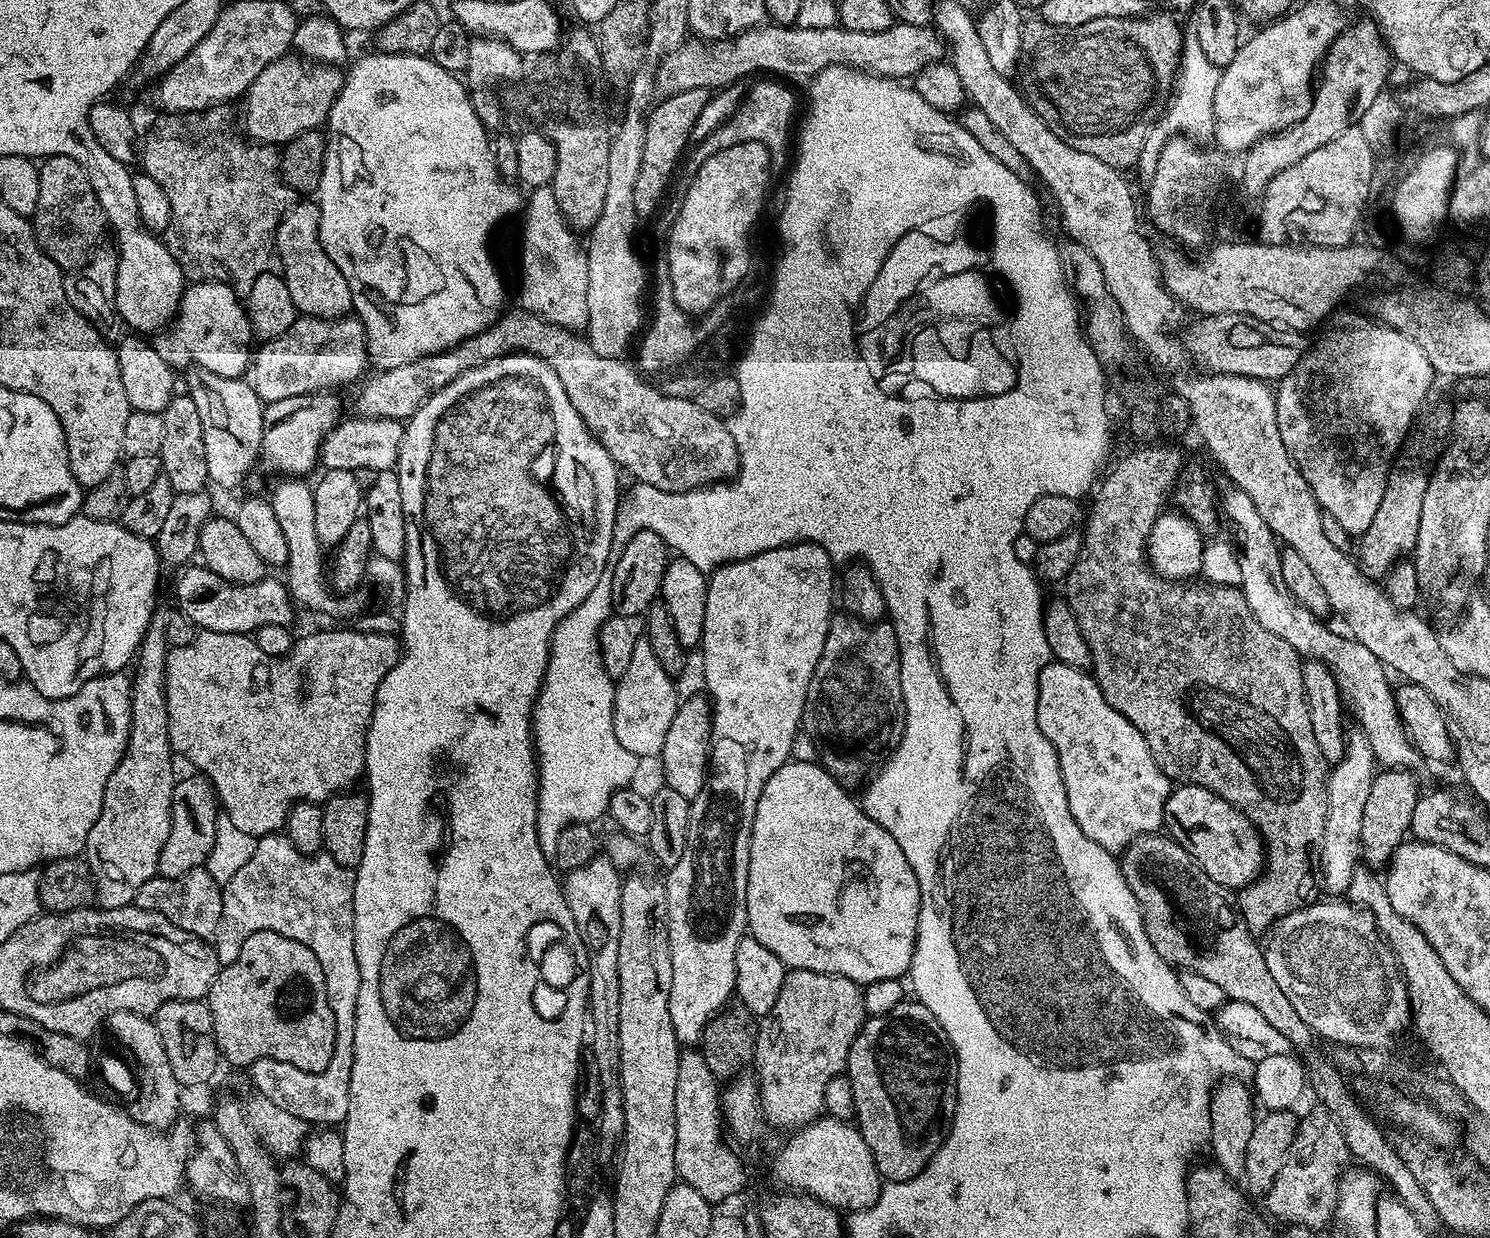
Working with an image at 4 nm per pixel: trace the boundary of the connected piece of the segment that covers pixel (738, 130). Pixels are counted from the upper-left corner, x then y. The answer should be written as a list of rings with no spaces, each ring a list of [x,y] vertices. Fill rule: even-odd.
[[[770,78],[761,79],[762,82],[754,82],[747,91],[743,101],[739,104],[734,113],[716,128],[705,140],[697,143],[693,150],[696,155],[689,153],[684,160],[688,169],[694,170],[708,157],[712,157],[718,150],[726,146],[737,145],[738,142],[762,142],[771,154],[772,169],[778,172],[782,163],[786,160],[788,150],[788,134],[794,114],[794,96],[782,84],[781,81]],[[773,80],[774,82],[770,81]]]

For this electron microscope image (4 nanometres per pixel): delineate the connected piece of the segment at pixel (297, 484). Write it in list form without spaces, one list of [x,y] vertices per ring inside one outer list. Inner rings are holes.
[[[284,478],[281,484],[270,495],[270,503],[274,510],[274,518],[278,518],[278,526],[282,526],[282,534],[286,537],[288,562],[286,565],[286,583],[288,595],[295,607],[309,608],[309,613],[326,613],[338,622],[344,622],[360,616],[364,611],[364,602],[359,595],[339,595],[330,591],[326,583],[326,560],[320,557],[322,545],[314,530],[314,498],[313,485],[300,478]]]

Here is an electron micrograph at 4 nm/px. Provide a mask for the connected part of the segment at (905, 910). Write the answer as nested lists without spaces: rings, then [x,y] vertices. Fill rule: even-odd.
[[[793,759],[791,762],[783,764],[768,779],[766,786],[762,790],[762,798],[758,798],[758,810],[754,810],[754,826],[752,827],[752,837],[750,838],[750,866],[748,867],[748,885],[746,886],[747,931],[755,940],[762,942],[762,946],[766,946],[766,950],[770,950],[770,954],[778,954],[778,958],[784,963],[785,969],[788,970],[801,968],[802,970],[814,970],[822,974],[838,974],[842,978],[850,978],[853,982],[861,986],[870,982],[900,980],[903,977],[903,972],[905,975],[912,967],[912,955],[914,954],[914,946],[916,945],[916,916],[920,912],[920,887],[918,886],[918,878],[914,874],[910,862],[906,862],[906,854],[902,854],[902,846],[898,846],[898,842],[894,842],[894,838],[890,838],[890,834],[886,830],[882,830],[882,826],[878,826],[878,822],[871,820],[857,801],[855,804],[848,797],[851,796],[849,789],[843,788],[819,763],[813,762],[813,764],[807,764],[804,760],[795,760]]]

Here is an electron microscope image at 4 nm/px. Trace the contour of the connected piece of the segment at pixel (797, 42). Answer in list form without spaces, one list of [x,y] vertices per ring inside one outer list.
[[[771,22],[758,28],[749,28],[747,32],[740,32],[737,36],[722,40],[711,41],[710,46],[704,42],[685,42],[676,51],[670,51],[659,62],[660,69],[655,69],[655,87],[661,93],[671,94],[682,90],[707,88],[717,90],[726,87],[735,80],[751,77],[751,72],[760,74],[774,74],[777,77],[807,76],[813,78],[832,65],[844,65],[873,76],[888,77],[889,80],[903,81],[903,76],[915,77],[928,64],[943,61],[946,56],[946,44],[935,27],[923,24],[901,24],[894,22],[886,30],[877,32],[855,32],[839,26],[826,29],[806,29],[797,26],[781,26]]]

